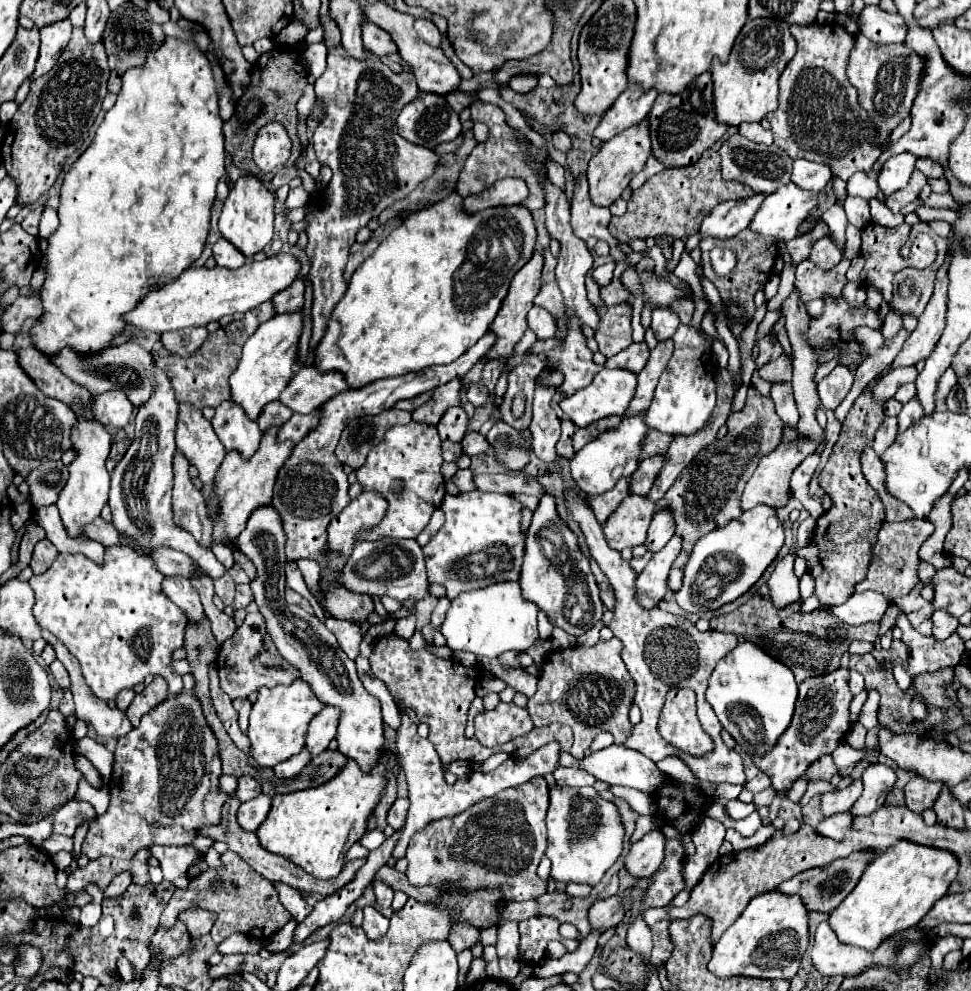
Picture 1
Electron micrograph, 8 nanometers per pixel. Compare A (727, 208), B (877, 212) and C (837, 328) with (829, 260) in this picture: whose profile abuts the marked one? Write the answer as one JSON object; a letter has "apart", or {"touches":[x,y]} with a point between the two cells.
{"A":"apart","B":"apart","C":"apart"}

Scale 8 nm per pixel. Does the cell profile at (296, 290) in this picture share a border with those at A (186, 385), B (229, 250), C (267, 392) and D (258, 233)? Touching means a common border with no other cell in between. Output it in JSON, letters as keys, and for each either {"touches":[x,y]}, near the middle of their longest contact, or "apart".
{"A":{"touches":[274,306]},"B":"apart","C":{"touches":[289,313]},"D":"apart"}

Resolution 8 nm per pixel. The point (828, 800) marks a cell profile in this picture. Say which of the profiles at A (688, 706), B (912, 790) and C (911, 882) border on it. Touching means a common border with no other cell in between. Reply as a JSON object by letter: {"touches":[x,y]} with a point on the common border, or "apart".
{"A":"apart","B":"apart","C":"apart"}

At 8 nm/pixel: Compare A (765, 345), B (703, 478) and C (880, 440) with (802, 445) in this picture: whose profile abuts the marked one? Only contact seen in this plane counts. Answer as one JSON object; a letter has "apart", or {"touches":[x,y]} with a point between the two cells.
{"A":"apart","B":{"touches":[753,473]},"C":"apart"}

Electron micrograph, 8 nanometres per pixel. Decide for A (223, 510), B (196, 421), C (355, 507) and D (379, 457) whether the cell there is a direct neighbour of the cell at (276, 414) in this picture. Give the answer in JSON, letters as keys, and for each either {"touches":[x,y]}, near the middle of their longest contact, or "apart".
{"A":{"touches":[270,426]},"B":"apart","C":"apart","D":"apart"}

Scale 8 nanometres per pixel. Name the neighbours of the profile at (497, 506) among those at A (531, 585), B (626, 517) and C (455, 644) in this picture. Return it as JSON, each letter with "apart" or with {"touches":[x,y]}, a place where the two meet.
{"A":{"touches":[523,556]},"B":"apart","C":{"touches":[483,587]}}

